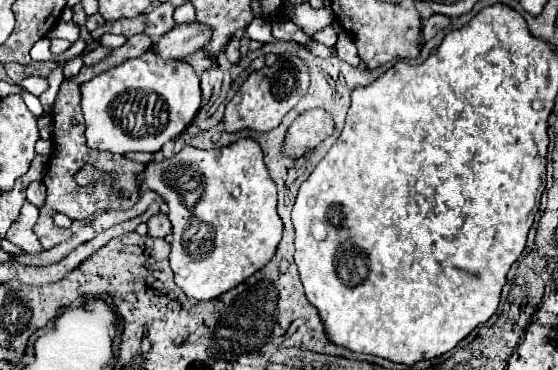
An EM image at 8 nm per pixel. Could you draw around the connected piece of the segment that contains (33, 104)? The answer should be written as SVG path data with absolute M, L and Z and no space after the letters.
M23 92L23 94L21 94L21 98L23 98L23 102L27 104L27 108L29 108L35 116L39 116L39 118L41 118L41 116L47 116L47 112L43 110L43 106L41 106L39 98L35 98L33 94L27 94L27 92Z

